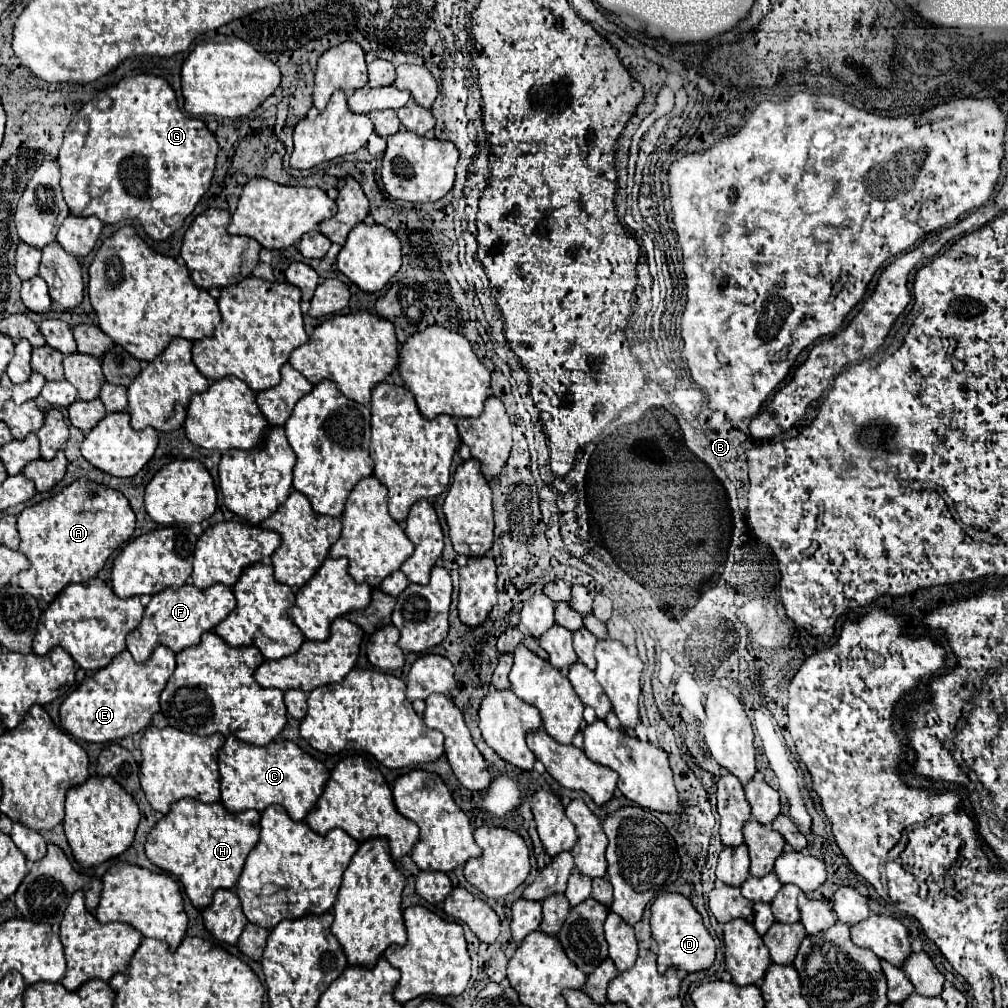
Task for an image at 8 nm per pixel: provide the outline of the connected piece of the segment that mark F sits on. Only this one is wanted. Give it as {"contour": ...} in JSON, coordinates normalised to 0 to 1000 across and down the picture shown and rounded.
{"contour":[[[182,580],[178,584],[164,584],[150,592],[144,602],[142,616],[134,628],[126,630],[126,646],[134,656],[144,656],[156,640],[166,640],[170,646],[191,642],[203,626],[211,626],[219,614],[223,614],[233,604],[233,592],[229,582],[211,580],[209,584],[193,584],[191,580]]]}

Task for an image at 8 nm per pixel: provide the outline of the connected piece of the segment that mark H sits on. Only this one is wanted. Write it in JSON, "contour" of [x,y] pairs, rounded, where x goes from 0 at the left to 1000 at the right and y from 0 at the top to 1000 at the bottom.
{"contour":[[[189,791],[178,793],[170,805],[148,824],[144,834],[146,852],[176,870],[186,890],[197,902],[205,900],[215,882],[231,882],[241,862],[245,846],[257,832],[257,813],[253,805],[225,807],[221,799],[201,797]]]}

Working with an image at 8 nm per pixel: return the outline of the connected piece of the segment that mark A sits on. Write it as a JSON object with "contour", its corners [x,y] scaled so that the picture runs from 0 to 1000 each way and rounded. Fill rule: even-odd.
{"contour":[[[76,475],[57,491],[25,503],[17,513],[17,527],[21,531],[19,545],[31,559],[19,568],[19,580],[35,594],[51,598],[68,578],[94,572],[108,551],[128,537],[134,527],[134,509],[116,485],[90,475]]]}

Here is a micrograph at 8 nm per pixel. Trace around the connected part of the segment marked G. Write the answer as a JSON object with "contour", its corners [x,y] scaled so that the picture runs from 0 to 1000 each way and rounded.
{"contour":[[[146,72],[122,76],[116,84],[102,88],[98,96],[100,94],[106,94],[112,100],[106,110],[98,110],[96,100],[88,100],[66,126],[57,156],[61,164],[63,195],[70,213],[96,213],[102,221],[138,217],[150,237],[162,239],[182,223],[184,215],[189,213],[195,199],[207,188],[217,150],[215,140],[199,118],[188,116],[178,108],[174,90],[162,76]]]}

